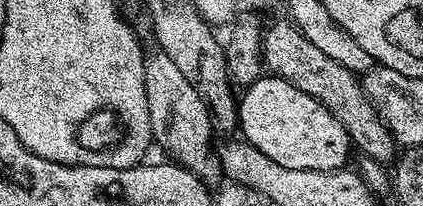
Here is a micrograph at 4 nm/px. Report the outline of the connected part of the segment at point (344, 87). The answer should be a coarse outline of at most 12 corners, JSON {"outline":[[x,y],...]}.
{"outline":[[292,22],[264,28],[263,63],[389,165],[395,140],[361,79]]}

